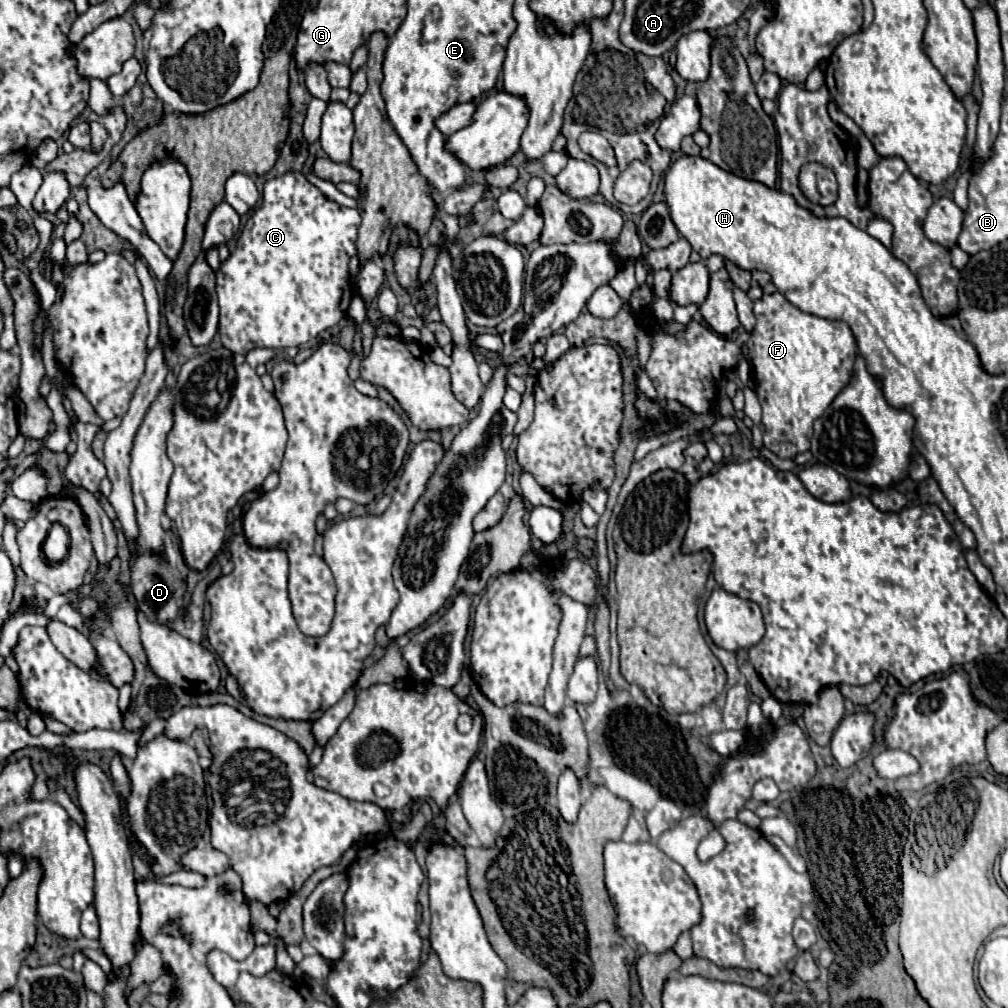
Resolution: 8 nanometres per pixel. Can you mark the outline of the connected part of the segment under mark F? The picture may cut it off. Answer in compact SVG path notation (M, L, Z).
M780 292L764 294L756 300L754 314L758 322L746 346L754 368L754 380L758 380L764 446L780 458L794 458L810 448L814 420L824 414L838 392L850 382L856 340L846 322L806 314L790 304Z

